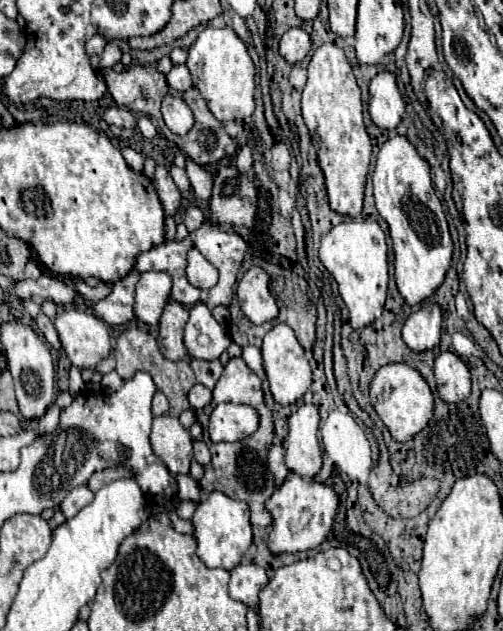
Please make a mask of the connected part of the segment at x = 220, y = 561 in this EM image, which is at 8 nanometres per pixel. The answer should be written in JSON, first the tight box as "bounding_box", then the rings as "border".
{"bounding_box":[192,492,252,570],"border":[[[212,492],[206,500],[198,504],[198,510],[192,518],[192,526],[194,526],[194,536],[198,542],[196,554],[210,568],[232,570],[236,564],[240,564],[244,552],[252,544],[252,524],[250,524],[248,504],[228,498],[222,492]]]}

